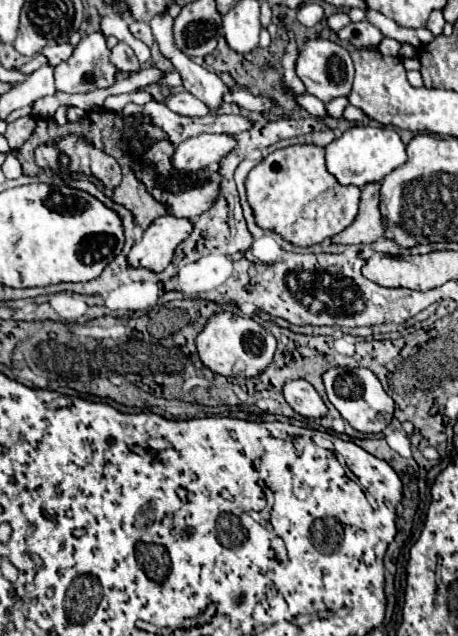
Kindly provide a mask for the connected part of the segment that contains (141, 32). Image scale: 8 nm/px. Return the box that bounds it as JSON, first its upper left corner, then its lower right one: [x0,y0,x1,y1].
[129,21,153,45]

